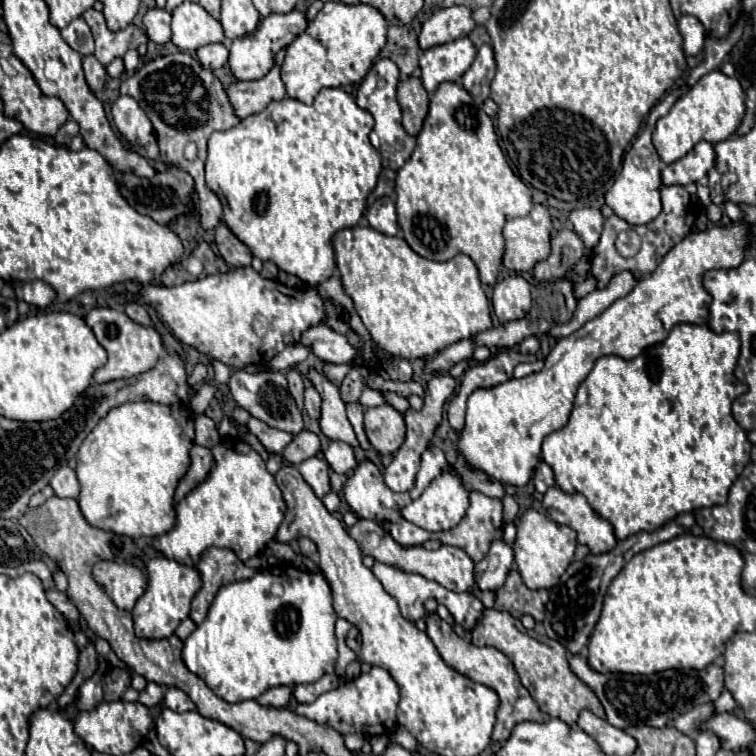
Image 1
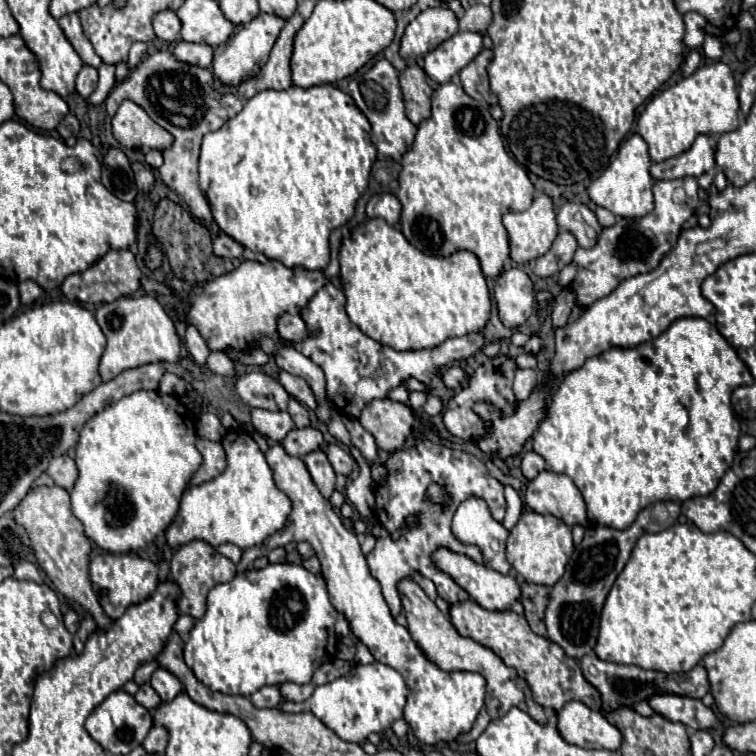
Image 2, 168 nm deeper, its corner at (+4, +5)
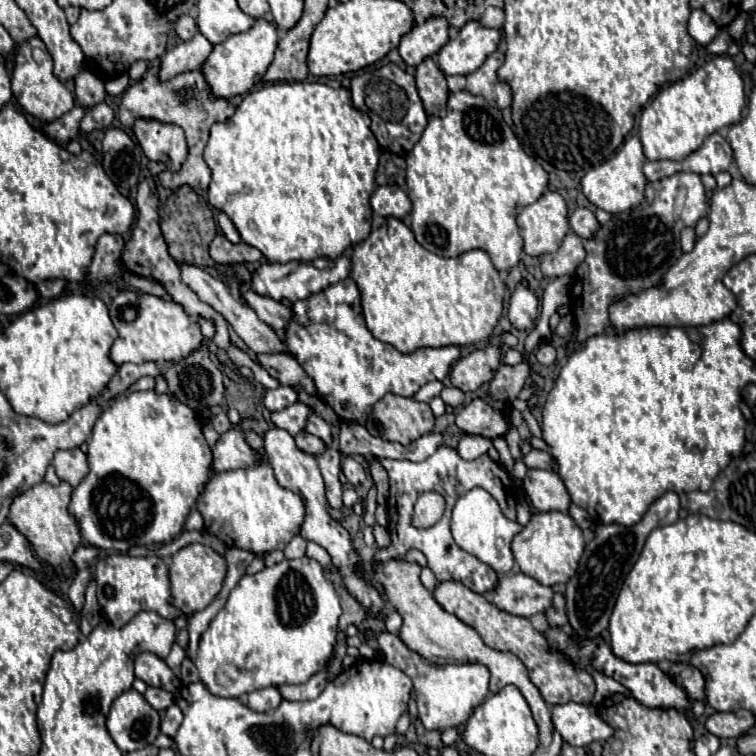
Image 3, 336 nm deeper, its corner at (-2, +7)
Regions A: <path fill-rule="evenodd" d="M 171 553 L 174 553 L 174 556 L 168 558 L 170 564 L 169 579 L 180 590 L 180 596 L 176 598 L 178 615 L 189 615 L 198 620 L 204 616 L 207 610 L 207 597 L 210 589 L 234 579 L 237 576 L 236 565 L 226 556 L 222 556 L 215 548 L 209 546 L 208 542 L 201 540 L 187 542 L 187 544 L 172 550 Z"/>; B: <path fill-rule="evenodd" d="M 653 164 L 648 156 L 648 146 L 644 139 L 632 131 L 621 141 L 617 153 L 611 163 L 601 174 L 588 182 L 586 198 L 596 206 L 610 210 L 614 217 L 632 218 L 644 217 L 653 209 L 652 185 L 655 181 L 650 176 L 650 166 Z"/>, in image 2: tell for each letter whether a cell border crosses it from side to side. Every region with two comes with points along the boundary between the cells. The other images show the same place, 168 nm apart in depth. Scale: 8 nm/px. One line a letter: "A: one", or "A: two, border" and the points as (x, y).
A: one
B: one

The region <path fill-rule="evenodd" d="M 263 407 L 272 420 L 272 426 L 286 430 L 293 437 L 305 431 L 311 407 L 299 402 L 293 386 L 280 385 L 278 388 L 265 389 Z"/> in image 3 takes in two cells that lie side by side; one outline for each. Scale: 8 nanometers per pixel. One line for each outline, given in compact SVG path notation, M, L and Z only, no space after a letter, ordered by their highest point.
M280 385L278 388L265 389L263 393L263 407L268 413L282 410L296 401L299 399L293 386Z
M296 401L282 410L275 410L268 413L267 417L272 420L272 426L278 427L281 430L286 430L293 437L305 431L306 421L311 414L311 407L303 402Z

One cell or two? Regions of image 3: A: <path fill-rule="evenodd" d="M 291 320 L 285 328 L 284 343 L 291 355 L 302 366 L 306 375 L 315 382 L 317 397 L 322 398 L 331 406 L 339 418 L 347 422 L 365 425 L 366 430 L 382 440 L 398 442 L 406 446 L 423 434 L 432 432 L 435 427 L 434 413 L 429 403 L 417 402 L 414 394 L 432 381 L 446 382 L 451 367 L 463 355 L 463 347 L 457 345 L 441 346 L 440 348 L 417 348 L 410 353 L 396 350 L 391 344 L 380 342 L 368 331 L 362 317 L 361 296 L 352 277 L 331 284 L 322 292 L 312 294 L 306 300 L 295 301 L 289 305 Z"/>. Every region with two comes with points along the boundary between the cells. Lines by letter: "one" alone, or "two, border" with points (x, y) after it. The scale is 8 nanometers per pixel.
A: two, border (412, 397), (391, 392), (385, 394), (372, 407), (372, 410), (363, 421), (364, 423)

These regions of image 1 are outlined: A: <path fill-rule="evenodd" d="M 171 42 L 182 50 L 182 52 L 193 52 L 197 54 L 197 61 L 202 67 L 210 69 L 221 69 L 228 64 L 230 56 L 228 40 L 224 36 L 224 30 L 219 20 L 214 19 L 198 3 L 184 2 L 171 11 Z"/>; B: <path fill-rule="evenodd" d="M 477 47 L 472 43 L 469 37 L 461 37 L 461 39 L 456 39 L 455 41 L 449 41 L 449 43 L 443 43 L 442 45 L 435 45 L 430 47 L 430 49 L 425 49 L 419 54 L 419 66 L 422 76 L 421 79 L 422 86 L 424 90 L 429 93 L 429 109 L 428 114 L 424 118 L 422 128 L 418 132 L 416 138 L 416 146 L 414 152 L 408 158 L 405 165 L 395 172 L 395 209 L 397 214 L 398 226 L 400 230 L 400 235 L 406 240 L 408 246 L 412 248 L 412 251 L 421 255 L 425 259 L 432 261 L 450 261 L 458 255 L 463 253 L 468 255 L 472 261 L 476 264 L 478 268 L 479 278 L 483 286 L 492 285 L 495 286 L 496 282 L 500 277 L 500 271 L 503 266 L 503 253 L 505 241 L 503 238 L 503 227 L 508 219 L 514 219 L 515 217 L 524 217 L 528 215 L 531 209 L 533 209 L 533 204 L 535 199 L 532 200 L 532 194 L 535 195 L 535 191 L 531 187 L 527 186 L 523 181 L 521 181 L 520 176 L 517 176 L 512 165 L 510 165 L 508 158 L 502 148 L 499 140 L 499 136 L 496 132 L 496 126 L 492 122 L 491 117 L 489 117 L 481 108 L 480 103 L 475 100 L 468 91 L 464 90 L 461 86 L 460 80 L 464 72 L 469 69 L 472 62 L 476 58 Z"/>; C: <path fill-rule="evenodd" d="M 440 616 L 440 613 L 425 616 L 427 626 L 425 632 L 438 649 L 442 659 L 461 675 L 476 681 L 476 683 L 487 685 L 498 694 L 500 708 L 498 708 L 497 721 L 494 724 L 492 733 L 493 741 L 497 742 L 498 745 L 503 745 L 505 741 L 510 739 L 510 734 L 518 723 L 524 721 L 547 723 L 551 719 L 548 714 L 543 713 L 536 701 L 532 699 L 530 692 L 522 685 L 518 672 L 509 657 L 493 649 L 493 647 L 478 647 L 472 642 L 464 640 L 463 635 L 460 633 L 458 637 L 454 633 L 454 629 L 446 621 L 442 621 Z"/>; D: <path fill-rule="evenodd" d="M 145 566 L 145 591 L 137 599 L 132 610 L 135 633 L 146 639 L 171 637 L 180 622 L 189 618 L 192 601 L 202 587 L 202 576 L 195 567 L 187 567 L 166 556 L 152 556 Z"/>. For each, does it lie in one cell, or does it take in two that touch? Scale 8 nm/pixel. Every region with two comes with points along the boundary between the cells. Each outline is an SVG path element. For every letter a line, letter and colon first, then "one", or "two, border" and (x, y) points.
A: two, border (227, 42), (203, 44), (196, 51)
B: two, border (459, 82), (442, 82), (429, 94)
C: one
D: one

